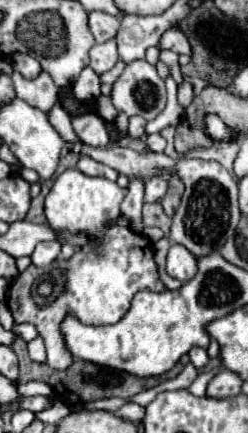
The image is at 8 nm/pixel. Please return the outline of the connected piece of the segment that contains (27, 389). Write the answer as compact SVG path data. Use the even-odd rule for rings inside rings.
M40 381L18 383L16 387L18 387L20 395L52 395L52 389L46 383L40 383Z

